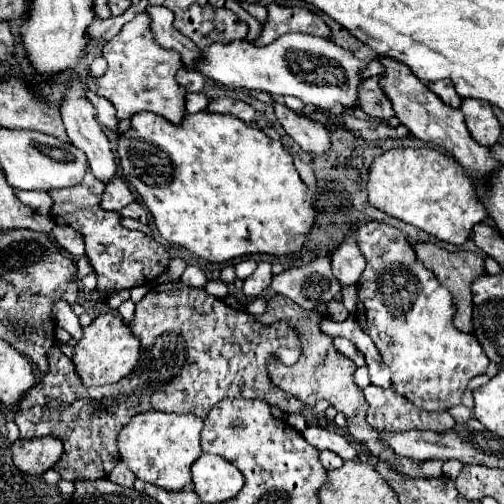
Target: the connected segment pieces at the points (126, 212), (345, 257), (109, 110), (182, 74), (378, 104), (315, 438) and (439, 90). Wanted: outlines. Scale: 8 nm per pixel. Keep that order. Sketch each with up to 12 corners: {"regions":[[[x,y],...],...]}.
{"regions":[[[131,203],[121,211],[123,217],[137,219],[147,225],[147,209],[141,203]],[[349,229],[333,253],[333,275],[341,285],[355,285],[365,257]],[[87,91],[99,119],[107,129],[117,131],[119,119],[113,105]],[[185,67],[177,71],[177,81],[189,91],[199,93],[205,85],[201,73]],[[379,77],[365,79],[359,95],[365,115],[395,115]],[[307,425],[309,445],[335,451],[345,461],[357,457],[351,443],[335,431]],[[449,79],[429,83],[445,105],[459,109],[461,97]]]}

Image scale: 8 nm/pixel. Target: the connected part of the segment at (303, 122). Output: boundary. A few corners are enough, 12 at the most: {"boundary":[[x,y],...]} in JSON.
{"boundary":[[273,103],[285,133],[303,151],[321,157],[331,149],[321,123]]}

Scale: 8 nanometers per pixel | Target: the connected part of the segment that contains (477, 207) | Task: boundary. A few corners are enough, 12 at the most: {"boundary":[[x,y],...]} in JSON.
{"boundary":[[429,147],[371,165],[369,203],[453,245],[489,217],[459,163]]}

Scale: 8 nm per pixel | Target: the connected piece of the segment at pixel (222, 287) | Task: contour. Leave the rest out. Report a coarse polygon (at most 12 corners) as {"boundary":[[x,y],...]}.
{"boundary":[[210,280],[204,289],[224,299],[228,287],[221,280]]}

